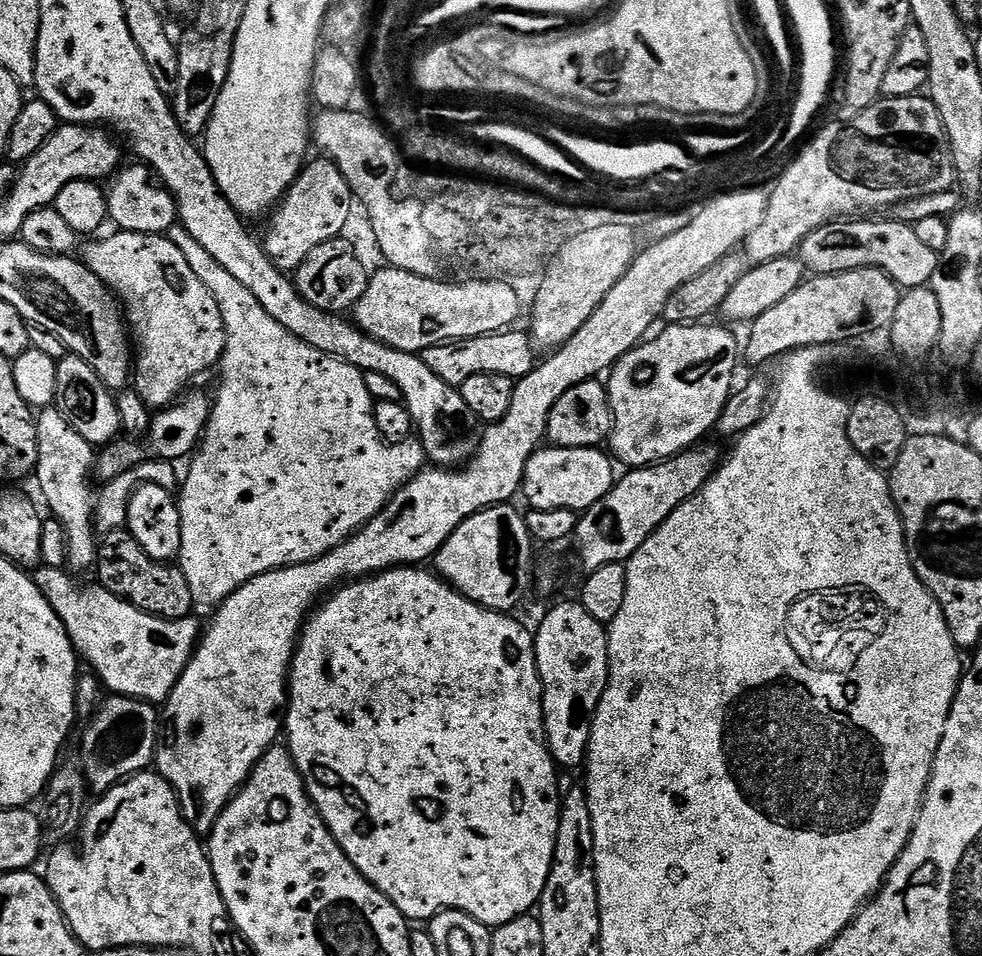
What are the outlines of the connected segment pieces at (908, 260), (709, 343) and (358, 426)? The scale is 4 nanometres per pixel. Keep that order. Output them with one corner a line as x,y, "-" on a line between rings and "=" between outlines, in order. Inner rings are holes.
844,218
824,224
806,234
800,243
798,259
812,276
833,276
859,268
882,270
901,289
922,288
932,283
940,257
918,239
915,227
901,220
880,218
=
712,322
674,324
665,329
661,336
653,335
647,341
648,368
652,371
652,377
645,384
632,380
631,355
624,356
617,364
612,365
606,380
608,400
612,403
610,452
619,463
621,460
628,464
624,466
629,469
658,464
661,460
668,460
679,452
687,452
693,446
699,445
703,441
700,439
715,429
726,402
731,398
736,363
742,360
741,341
739,344
734,333
727,332
724,328
715,328
=
175,227
166,234
182,255
198,278
202,278
202,286
214,294
214,302
218,302
218,310
222,310
222,322
226,330
226,346
224,355
220,358
218,373
220,372
220,393
215,393
212,405
212,414
208,418
208,427
205,428
203,437
187,465
188,477
183,477
182,487
178,492
180,505
180,517
182,518
182,546
178,557
178,567
184,571
186,582
190,582
190,594
197,605
212,604
219,606
234,590
238,590
250,578
258,578
258,574
272,572
276,568
289,568
292,564
305,564
311,560
317,560
319,556
326,555
340,544
345,544
359,528
365,528
391,502
392,496
402,485
414,479
425,467
426,457
424,448
419,439
403,440
397,444
388,444
378,434
378,426
374,422
374,410
376,409
370,390
366,390
364,373
360,369
350,366
346,361
334,358
330,354
322,354
322,350
314,350
302,338
290,334
266,310
262,310
262,302
238,282
224,267
214,262
206,249
195,240
185,228

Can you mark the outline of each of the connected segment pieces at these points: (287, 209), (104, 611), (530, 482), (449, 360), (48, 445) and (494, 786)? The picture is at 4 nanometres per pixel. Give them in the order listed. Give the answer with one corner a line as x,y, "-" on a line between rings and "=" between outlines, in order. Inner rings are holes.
319,158
320,160
309,159
304,167
300,169
299,176
296,177
283,200
276,205
271,213
272,221
268,224
268,233
262,236
264,252
278,266
278,270
292,274
296,269
306,262
306,254
310,250
322,246
326,242
343,237
344,227
352,220
352,200
354,204
354,193
348,184
348,179
342,174
342,170
336,165
335,160
=
40,566
34,572
38,590
42,590
46,602
50,602
58,618
62,618
72,639
72,645
82,657
83,663
87,667
88,664
92,667
89,669
99,678
101,685
109,693
129,696
135,700
147,700
153,706
163,705
176,683
180,681
180,676
186,670
186,666
192,661
192,653
196,651
200,643
202,624
196,621
197,617
191,615
181,620
163,620
138,610
133,604
118,598
105,588
99,586
79,588
71,578
73,579
64,568
=
541,446
526,462
522,496
528,499
527,507
538,510
570,510
583,514
611,490
614,483
614,460
607,451
595,448
557,448
=
505,330
492,332
489,336
475,336
469,340
453,340
446,344
435,344
422,353
426,366
442,378
442,382
459,386
466,382
466,378
474,378
474,374
498,374
499,376
511,376
519,378
530,374
530,370
538,363
538,352
532,343
532,337
527,331
516,332
517,330
=
46,407
39,413
36,420
36,433
38,434
38,462
34,473
34,480
40,483
40,492
44,495
44,500
48,503
51,515
61,524
66,534
66,546
68,547
67,567
73,573
91,573
96,566
96,554
98,551
98,529
94,523
96,514
96,500
94,499
94,465
97,453
78,430
70,426
70,422
60,413
59,407
=
401,566
398,568
387,568
371,578
353,580
333,591
309,615
300,634
300,641
296,643
296,653
292,659
292,671
288,673
288,707
282,716
282,732
288,741
286,747
292,755
292,760
296,763
296,769
300,771
300,777
304,779
304,789
308,791
308,797
312,799
312,804
318,810
318,814
326,822
332,837
342,846
346,858
354,862
354,866
363,876
372,883
398,910
407,918
409,922
416,920
431,921
440,911
453,908
459,912
470,914
478,922
482,922
490,930
495,930
506,922
510,922
519,916
529,915
539,905
540,895
550,878
550,866
554,862
554,842
558,838
558,822
560,821
560,801
562,799
562,787
560,780
556,777
558,765
553,760
548,749
548,739
544,733
544,691
542,682
538,674
536,665
536,642
531,631
527,632
518,621
515,615
502,612
493,612
490,608
484,608
480,604
475,604
473,600
467,600
465,596
456,591
452,585
441,580
435,571
429,570
424,566

